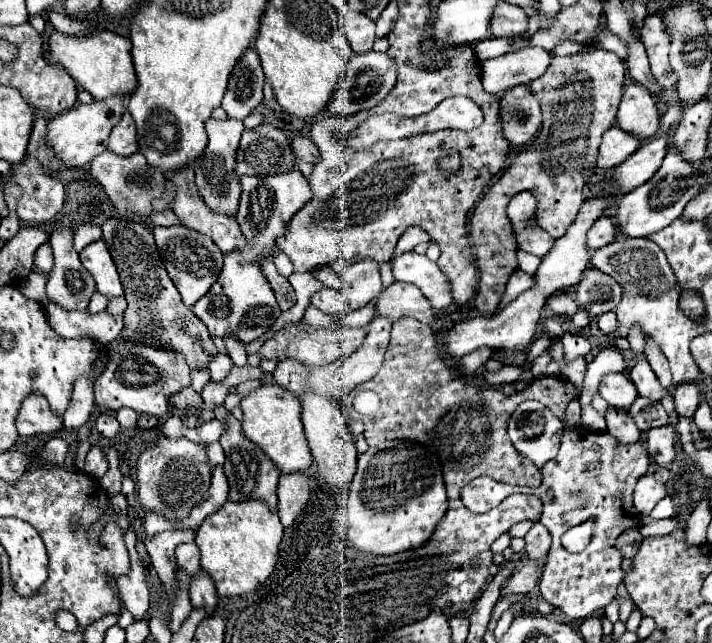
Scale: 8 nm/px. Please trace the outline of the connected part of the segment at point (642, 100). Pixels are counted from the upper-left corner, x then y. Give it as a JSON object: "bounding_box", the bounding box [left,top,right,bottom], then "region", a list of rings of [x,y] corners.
{"bounding_box":[618,82,658,138],"region":[[[632,82],[624,88],[620,106],[618,106],[618,126],[638,138],[650,138],[658,132],[658,104],[646,86]]]}

